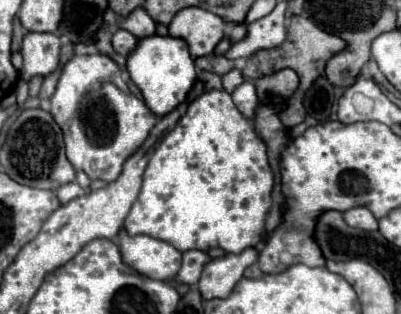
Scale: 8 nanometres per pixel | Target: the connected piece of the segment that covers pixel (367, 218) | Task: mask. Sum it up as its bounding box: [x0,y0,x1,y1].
[343,206,377,230]

